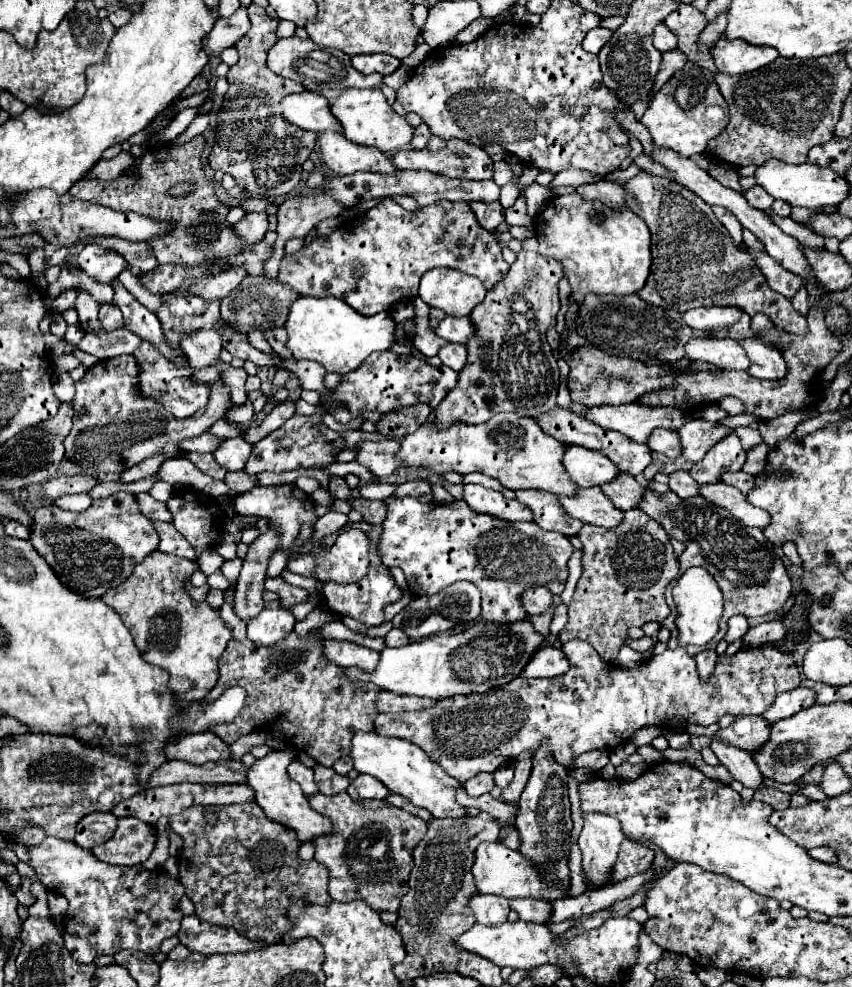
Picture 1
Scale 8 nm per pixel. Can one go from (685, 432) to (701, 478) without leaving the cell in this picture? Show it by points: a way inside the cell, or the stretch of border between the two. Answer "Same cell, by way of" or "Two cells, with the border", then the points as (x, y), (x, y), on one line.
Two cells, with the border (694, 463), (700, 462), (706, 455), (706, 452), (716, 442), (719, 442), (719, 439), (728, 435), (731, 430)

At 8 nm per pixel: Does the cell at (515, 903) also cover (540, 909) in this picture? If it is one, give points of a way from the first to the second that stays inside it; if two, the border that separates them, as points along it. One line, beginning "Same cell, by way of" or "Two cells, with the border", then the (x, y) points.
Same cell, by way of (524, 908)

